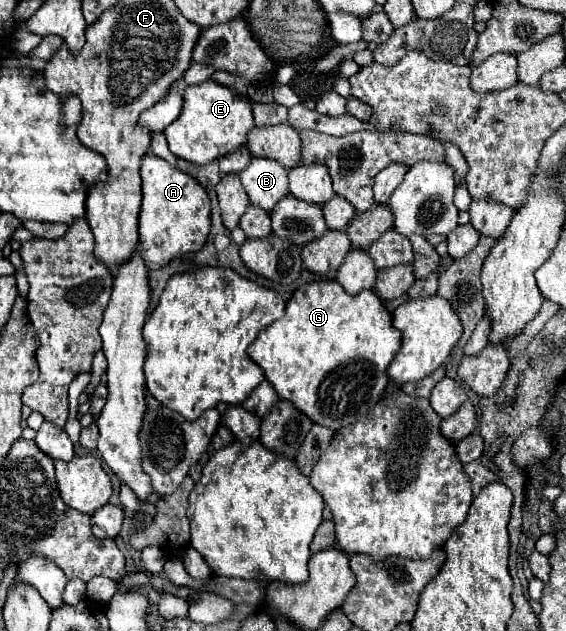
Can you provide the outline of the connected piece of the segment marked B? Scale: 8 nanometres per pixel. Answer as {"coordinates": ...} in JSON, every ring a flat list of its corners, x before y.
{"coordinates":[[252,157,250,165,240,173,250,203,272,211,274,205,288,195,288,169,274,159]]}

